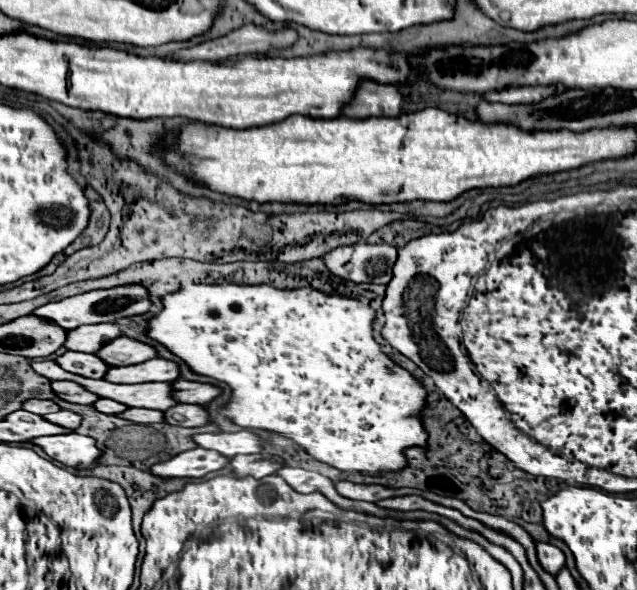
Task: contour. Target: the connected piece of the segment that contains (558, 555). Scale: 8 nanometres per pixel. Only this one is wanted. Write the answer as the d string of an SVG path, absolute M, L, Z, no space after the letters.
M537 542L537 556L539 556L541 566L545 566L545 570L549 570L549 574L557 574L561 570L561 566L565 566L563 550L559 550L553 544Z

